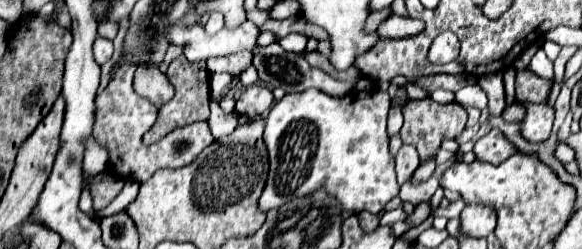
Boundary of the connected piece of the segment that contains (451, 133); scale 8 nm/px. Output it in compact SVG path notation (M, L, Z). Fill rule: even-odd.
M421 99L421 101L409 101L403 107L405 123L401 127L401 139L403 143L411 143L417 147L421 161L433 159L441 147L443 137L457 137L467 123L467 111L459 103L451 105L439 105L433 99Z

